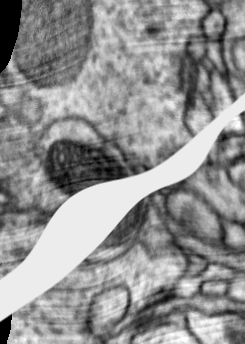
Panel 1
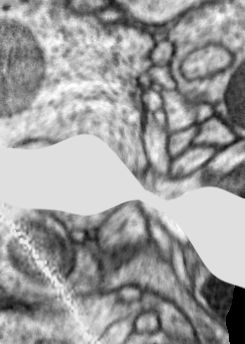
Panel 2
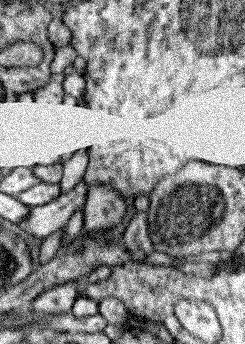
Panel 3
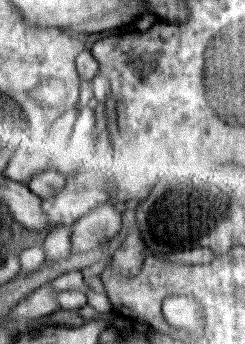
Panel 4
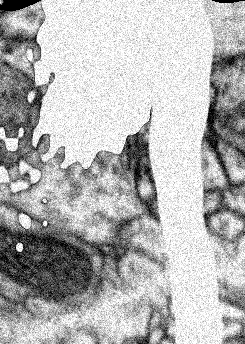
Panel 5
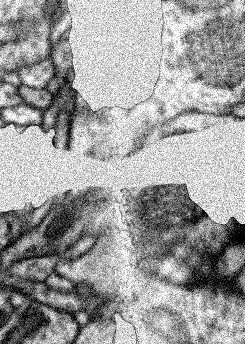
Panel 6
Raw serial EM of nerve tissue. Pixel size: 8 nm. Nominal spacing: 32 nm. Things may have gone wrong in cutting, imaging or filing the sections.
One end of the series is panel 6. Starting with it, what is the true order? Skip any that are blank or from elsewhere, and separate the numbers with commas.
6, 3, 2, 1, 4, 5

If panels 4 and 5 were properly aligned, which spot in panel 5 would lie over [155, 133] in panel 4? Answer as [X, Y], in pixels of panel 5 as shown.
[95, 169]

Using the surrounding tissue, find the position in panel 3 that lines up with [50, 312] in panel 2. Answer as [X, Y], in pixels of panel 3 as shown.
[194, 270]

